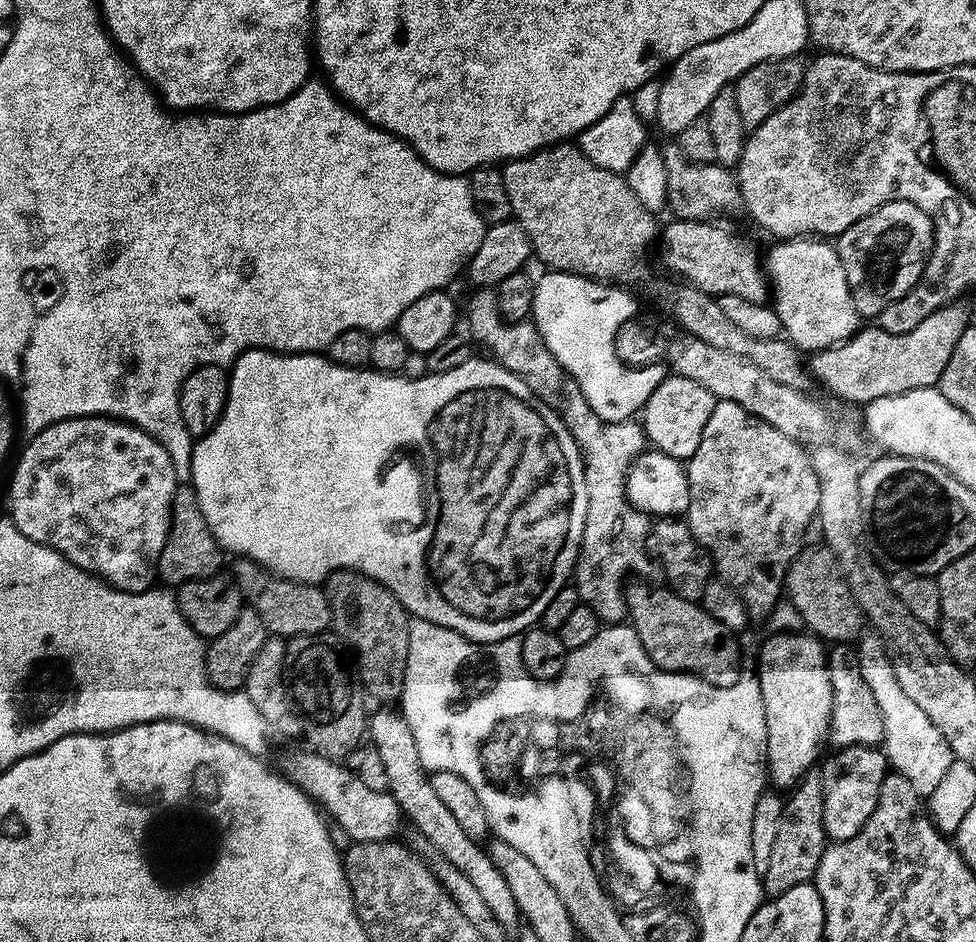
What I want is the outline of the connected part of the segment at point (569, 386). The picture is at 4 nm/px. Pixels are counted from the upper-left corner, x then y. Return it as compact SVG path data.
M476 290L468 300L468 328L472 331L471 339L477 345L485 348L487 355L496 363L500 364L510 374L522 378L526 386L539 400L550 410L558 414L558 418L570 430L574 442L580 448L580 455L584 458L584 481L586 482L586 522L582 526L582 542L580 552L576 555L576 566L574 569L574 586L580 592L580 599L591 608L596 619L601 622L620 622L625 619L628 611L626 599L626 581L628 575L633 572L633 577L643 578L648 582L656 582L661 579L660 565L648 554L646 547L648 543L648 530L650 517L646 512L640 512L628 501L628 490L626 482L630 466L636 457L646 448L646 437L644 429L635 419L630 420L603 420L590 410L590 402L582 394L578 382L574 382L572 375L557 362L554 354L542 342L542 334L538 334L535 324L531 319L522 322L506 322L500 317L498 302L495 291Z

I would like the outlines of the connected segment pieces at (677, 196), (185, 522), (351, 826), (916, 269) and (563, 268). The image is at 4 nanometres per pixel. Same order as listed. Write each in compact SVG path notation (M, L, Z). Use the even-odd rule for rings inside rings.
M679 143L664 144L660 149L662 163L666 168L666 186L668 187L667 207L673 208L675 215L681 220L707 220L715 221L715 216L720 216L723 212L740 212L744 207L744 199L740 193L740 181L736 178L736 173L731 168L724 168L721 164L699 164L693 160L688 160L686 154L682 154Z
M181 483L172 499L172 525L168 531L166 546L162 546L159 579L165 580L165 585L179 586L207 576L215 576L221 571L223 555L225 553L210 530L210 522L206 522L206 514L202 514L202 506L198 506L198 494L192 489L191 483Z
M305 750L290 753L284 768L288 779L319 805L330 820L332 815L331 823L337 828L346 830L349 841L364 843L392 840L400 824L402 825L402 813L392 793L370 790L370 786L362 782L359 771L353 770L347 763Z
M891 200L878 210L854 222L835 241L834 247L846 270L846 282L850 286L850 298L854 298L854 310L862 318L879 317L890 302L902 298L922 278L922 270L932 253L934 242L932 220L914 202Z
M556 146L509 160L502 171L512 215L522 230L526 230L535 259L540 259L545 269L587 276L590 280L611 282L617 286L633 286L647 278L648 247L651 244L653 247L658 240L657 217L638 200L638 194L621 173L595 165L576 146Z

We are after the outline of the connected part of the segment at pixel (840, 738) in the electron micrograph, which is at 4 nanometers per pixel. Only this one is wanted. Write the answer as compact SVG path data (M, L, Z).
M844 642L837 643L833 648L836 649L828 652L832 687L831 743L836 743L837 749L879 745L884 738L882 710L878 708L874 693L862 676L857 649Z

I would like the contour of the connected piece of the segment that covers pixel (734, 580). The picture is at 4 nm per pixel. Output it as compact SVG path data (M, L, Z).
M717 400L714 406L714 414L710 414L710 422L706 422L706 430L702 430L702 442L698 442L698 450L694 450L694 454L686 462L688 485L690 486L690 502L688 503L688 511L686 513L688 528L692 532L694 539L699 542L701 548L707 552L709 560L712 561L715 575L727 582L740 595L748 615L753 621L766 621L768 615L774 610L775 604L782 599L782 593L785 591L784 575L788 572L792 561L802 551L802 545L805 543L805 541L803 542L804 531L811 524L813 527L816 520L816 511L818 510L818 474L814 474L811 455L806 451L806 448L804 452L804 448L805 445L801 441L790 439L786 434L782 434L782 430L774 430L774 426L770 426L770 422L766 422L746 410L742 410L742 406L738 406L738 402Z

